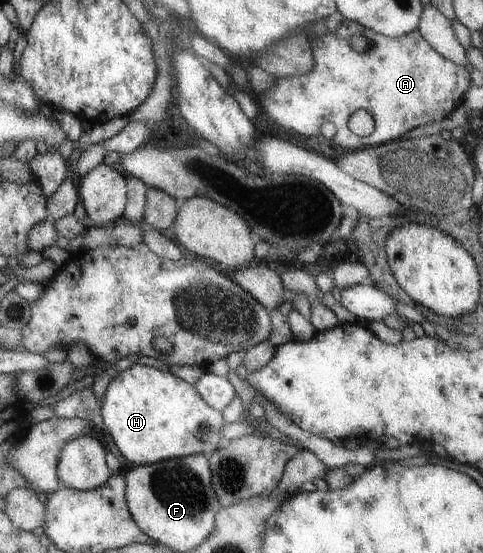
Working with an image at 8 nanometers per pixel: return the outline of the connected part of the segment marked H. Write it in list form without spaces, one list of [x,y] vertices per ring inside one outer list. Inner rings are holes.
[[[133,364],[129,368],[112,373],[100,404],[100,416],[104,430],[110,434],[113,445],[120,451],[129,466],[149,465],[169,458],[193,454],[208,456],[223,443],[219,430],[227,423],[222,412],[210,408],[198,394],[195,386],[186,383],[168,371],[159,371],[146,365]]]

